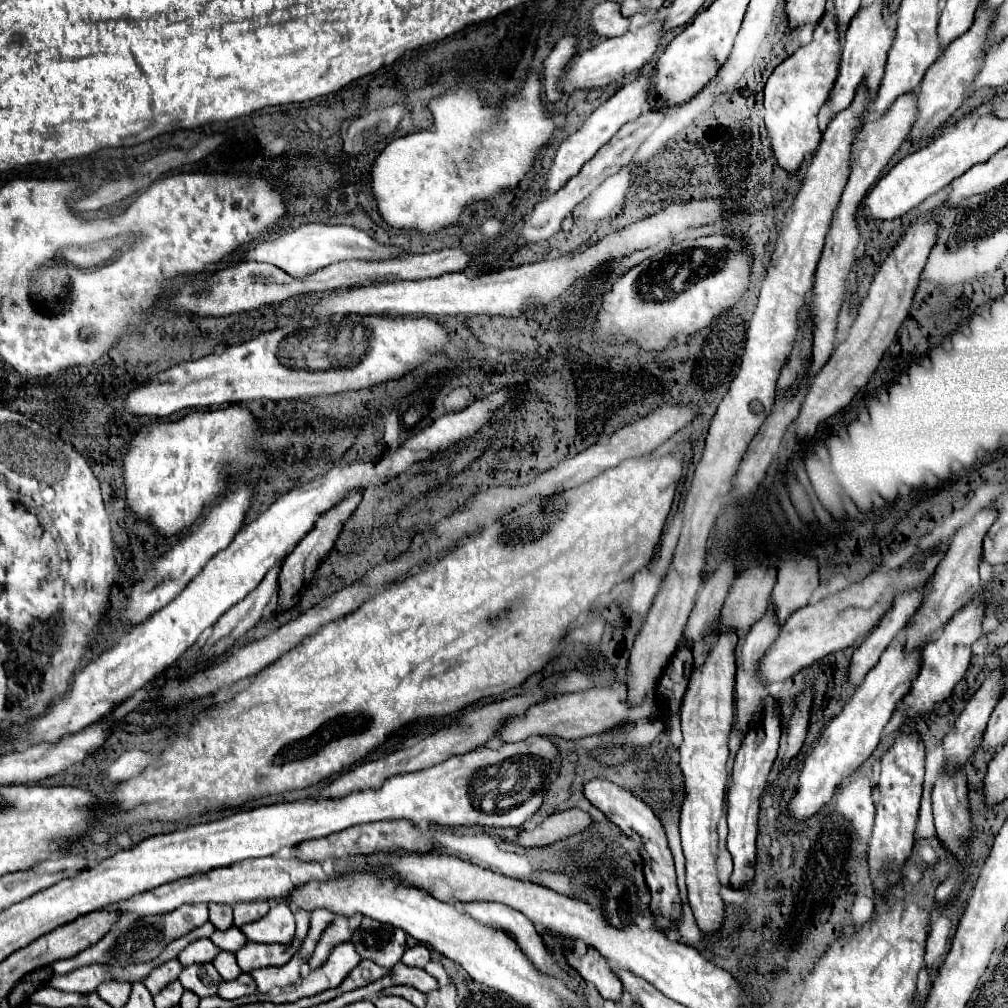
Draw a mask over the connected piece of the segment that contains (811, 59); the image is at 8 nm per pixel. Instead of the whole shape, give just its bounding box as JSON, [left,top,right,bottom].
[765,12,841,174]

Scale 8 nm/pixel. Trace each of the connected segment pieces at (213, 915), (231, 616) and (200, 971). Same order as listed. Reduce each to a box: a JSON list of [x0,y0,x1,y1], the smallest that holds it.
[[209,904,233,930],[203,560,283,660],[179,962,221,998]]

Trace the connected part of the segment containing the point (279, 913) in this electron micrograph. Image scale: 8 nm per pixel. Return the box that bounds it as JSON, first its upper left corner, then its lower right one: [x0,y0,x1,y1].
[241,902,295,944]

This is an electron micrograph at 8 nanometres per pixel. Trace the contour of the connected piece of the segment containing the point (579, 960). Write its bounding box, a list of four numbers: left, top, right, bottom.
[567,948,623,1002]

